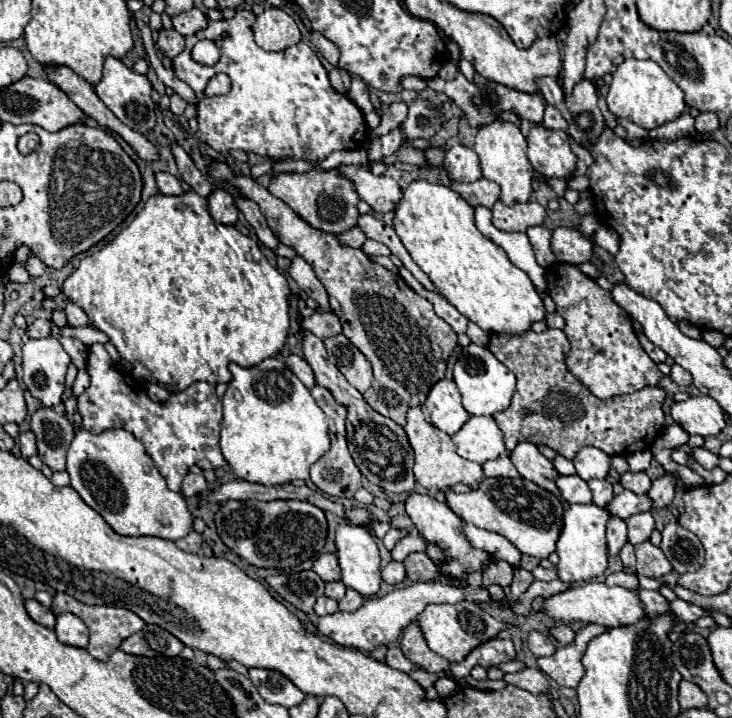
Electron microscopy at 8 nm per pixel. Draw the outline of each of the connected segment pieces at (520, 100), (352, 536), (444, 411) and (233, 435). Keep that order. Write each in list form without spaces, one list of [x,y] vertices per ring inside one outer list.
[[[462,72],[454,80],[432,78],[428,82],[428,86],[432,90],[444,92],[452,102],[456,102],[456,106],[464,112],[464,116],[466,116],[466,120],[472,128],[482,128],[486,124],[492,124],[496,120],[496,116],[500,116],[500,110],[502,112],[516,112],[518,118],[528,120],[532,124],[542,122],[542,116],[544,116],[544,100],[540,96],[524,94],[524,92],[518,92],[514,88],[508,88],[508,86],[502,86],[502,84],[496,84],[496,82],[486,82],[486,86],[480,86],[480,84],[468,82]]]
[[[340,524],[336,530],[338,562],[346,588],[360,592],[364,598],[380,590],[380,552],[372,540],[370,528]]]
[[[446,378],[434,384],[434,388],[426,398],[426,408],[430,412],[432,424],[450,436],[456,434],[470,418],[470,414],[462,406],[460,392],[454,380],[446,380]]]
[[[266,358],[250,368],[242,368],[238,364],[230,364],[228,368],[232,372],[232,380],[228,382],[228,390],[222,398],[224,418],[220,422],[220,448],[232,472],[242,480],[264,486],[286,484],[294,478],[308,482],[310,466],[330,448],[326,414],[316,404],[310,390],[278,358]]]

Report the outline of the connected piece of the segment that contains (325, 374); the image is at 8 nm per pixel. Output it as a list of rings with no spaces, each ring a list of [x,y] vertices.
[[[302,330],[302,334],[306,334],[302,338],[304,360],[314,370],[316,384],[330,390],[334,400],[338,404],[346,406],[346,410],[348,410],[346,422],[352,428],[348,432],[348,448],[350,448],[350,454],[352,454],[356,466],[360,468],[362,476],[366,476],[372,484],[380,486],[386,492],[398,492],[398,494],[400,492],[412,492],[414,484],[416,484],[416,478],[414,478],[414,472],[412,472],[414,452],[412,452],[412,446],[410,446],[408,438],[404,436],[404,430],[396,422],[392,422],[390,418],[386,420],[382,414],[378,414],[376,410],[372,410],[368,406],[364,396],[354,386],[350,386],[348,380],[340,374],[340,370],[328,360],[324,342],[318,336],[314,336],[308,330]]]

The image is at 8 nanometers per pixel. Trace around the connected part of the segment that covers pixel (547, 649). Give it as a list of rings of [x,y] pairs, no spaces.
[[[530,632],[530,638],[528,638],[528,646],[532,650],[532,654],[536,658],[540,656],[552,656],[554,654],[554,644],[552,644],[552,638],[550,636],[544,636],[540,632]]]

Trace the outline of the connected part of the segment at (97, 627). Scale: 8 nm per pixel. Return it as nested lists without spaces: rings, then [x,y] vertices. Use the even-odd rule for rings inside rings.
[[[62,592],[54,594],[52,606],[50,610],[58,616],[62,612],[72,612],[78,618],[82,618],[82,622],[88,626],[90,630],[90,642],[88,642],[88,652],[96,658],[96,660],[108,660],[112,656],[114,650],[118,650],[120,642],[124,638],[128,638],[130,634],[138,632],[144,628],[144,620],[140,616],[136,616],[132,610],[128,608],[118,608],[118,606],[88,606],[88,604],[80,604],[76,598],[72,596],[64,596]]]

